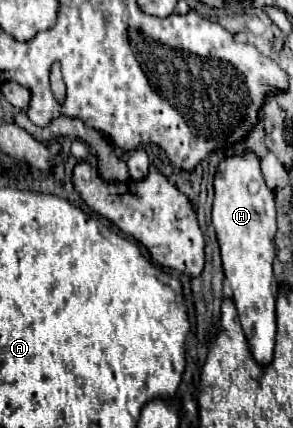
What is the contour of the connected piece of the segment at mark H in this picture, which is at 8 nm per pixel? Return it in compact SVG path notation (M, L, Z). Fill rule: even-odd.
M255 154L233 156L219 162L215 174L213 228L221 248L225 278L233 292L239 322L243 326L249 350L255 362L265 368L273 362L275 352L275 196L267 190L259 160Z

